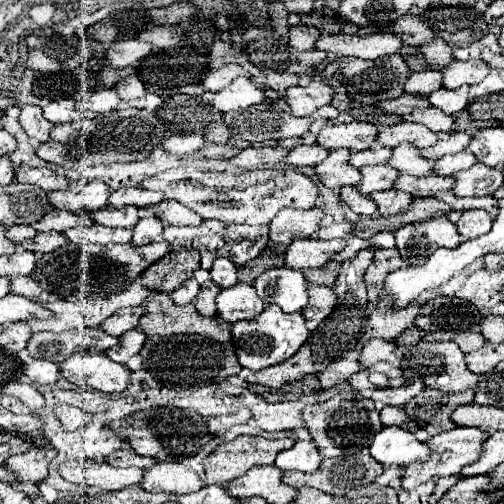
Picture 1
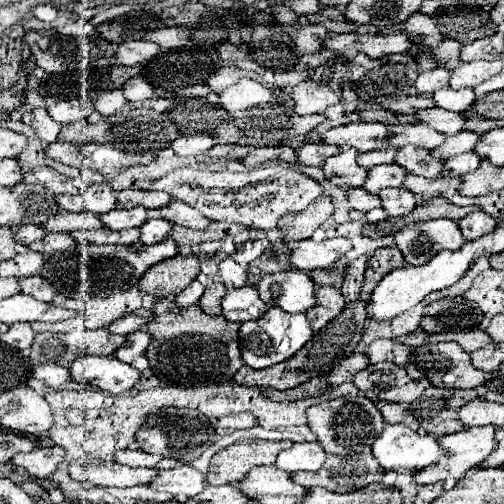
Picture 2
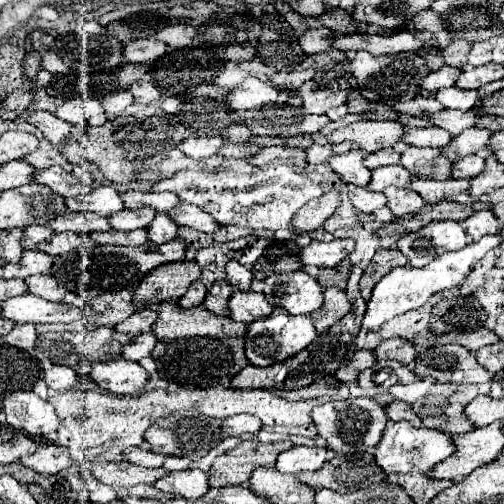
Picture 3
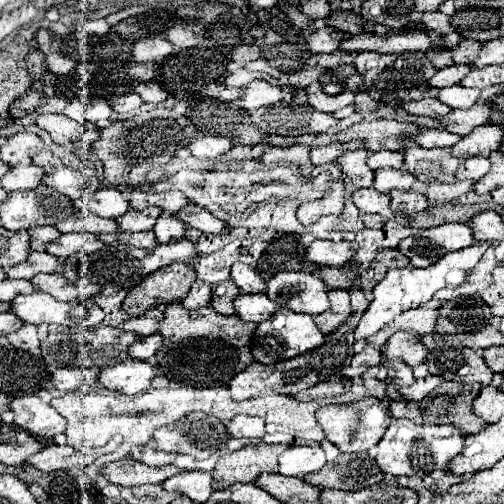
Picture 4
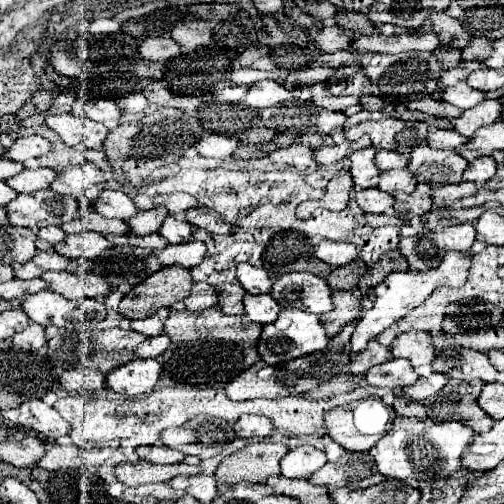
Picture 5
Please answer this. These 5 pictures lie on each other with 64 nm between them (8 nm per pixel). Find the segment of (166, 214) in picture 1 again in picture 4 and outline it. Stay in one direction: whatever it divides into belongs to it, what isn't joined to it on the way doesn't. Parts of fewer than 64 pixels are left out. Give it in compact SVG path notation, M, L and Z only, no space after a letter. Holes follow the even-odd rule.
M186 204L184 208L180 208L180 212L176 212L176 218L180 218L186 226L196 228L206 234L220 234L220 232L224 232L224 226L226 226L222 220L218 220L208 210L200 208L196 204Z

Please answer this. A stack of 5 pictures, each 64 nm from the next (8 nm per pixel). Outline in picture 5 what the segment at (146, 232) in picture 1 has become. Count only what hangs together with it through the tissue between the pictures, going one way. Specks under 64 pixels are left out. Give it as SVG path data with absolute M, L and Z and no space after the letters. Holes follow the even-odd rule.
M168 214L164 218L164 224L160 226L160 232L158 232L168 244L184 244L190 240L190 234L192 234L192 226L182 220L182 218L174 218L172 214Z

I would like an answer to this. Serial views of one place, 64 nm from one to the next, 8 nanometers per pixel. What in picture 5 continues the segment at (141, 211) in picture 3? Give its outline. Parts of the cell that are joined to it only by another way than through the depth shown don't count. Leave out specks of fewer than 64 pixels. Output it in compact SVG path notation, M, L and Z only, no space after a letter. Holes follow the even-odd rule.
M156 206L146 212L136 212L136 216L132 216L132 220L124 220L124 222L128 224L128 228L132 228L132 234L146 236L146 234L160 230L160 224L166 218L166 214L168 214L168 210L162 206Z

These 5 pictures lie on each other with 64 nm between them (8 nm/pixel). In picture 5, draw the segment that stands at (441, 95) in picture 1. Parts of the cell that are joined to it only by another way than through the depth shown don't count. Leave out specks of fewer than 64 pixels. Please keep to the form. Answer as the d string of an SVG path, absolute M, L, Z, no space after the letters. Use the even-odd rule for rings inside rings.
M460 82L450 88L444 88L442 100L452 106L458 106L460 110L468 110L468 108L474 108L476 104L484 102L484 94L480 90L470 88L466 82Z

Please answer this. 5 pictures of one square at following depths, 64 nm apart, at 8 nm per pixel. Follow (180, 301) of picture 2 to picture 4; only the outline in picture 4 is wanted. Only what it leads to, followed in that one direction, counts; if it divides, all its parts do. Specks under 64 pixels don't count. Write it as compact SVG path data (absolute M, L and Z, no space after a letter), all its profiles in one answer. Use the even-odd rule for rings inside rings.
M196 280L188 292L188 296L180 302L184 308L188 310L196 310L196 308L202 308L202 306L208 306L210 304L210 298L212 298L212 290L208 284Z

